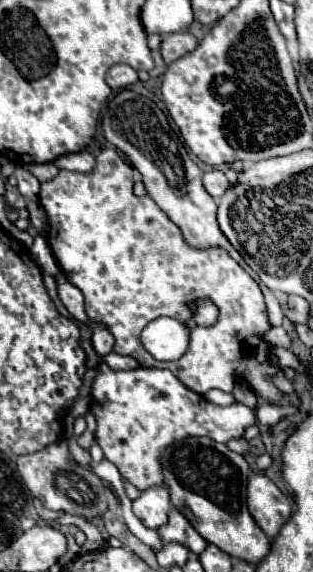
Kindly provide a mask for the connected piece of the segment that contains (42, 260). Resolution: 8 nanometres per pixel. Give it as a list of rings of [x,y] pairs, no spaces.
[[[36,236],[36,238],[34,238],[34,246],[30,248],[30,252],[32,252],[32,256],[34,256],[34,262],[36,262],[44,272],[48,272],[48,274],[52,274],[52,276],[56,276],[56,274],[60,272],[60,266],[58,266],[58,262],[54,260],[54,254],[52,254],[52,250],[50,250],[50,246],[48,246],[48,242],[46,242],[44,236]]]

